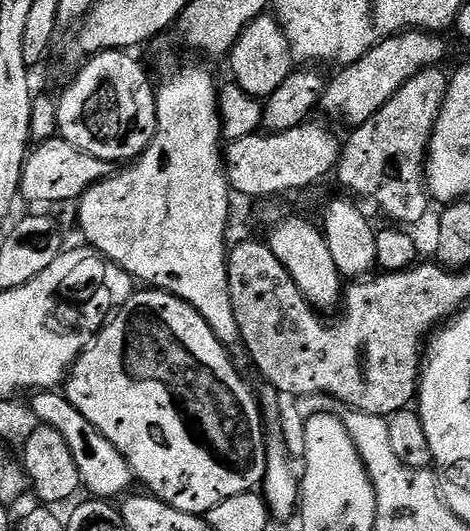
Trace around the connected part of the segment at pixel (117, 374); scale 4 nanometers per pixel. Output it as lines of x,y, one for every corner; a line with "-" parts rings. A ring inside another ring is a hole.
147,287
142,291
131,294
131,298
103,326
93,344
75,360
71,372
65,378
65,395
69,403
77,407
77,411
81,411
81,415
85,415
85,419
89,419
89,423
93,423
93,427
97,427
97,431
101,431
101,435
105,435
105,439
109,439
109,443
117,447
117,451
121,451
121,455
129,463
134,480
138,484
140,481
150,496
161,498
169,503
169,507
177,507
177,511
206,515
213,507
217,507
217,503
233,495
258,490
262,486
267,466
267,442
261,405
256,394
254,397
250,387
243,382
242,375
235,370
234,363
227,358
228,346
220,343
217,335
213,335
209,323
205,323
203,316
193,306
161,289

